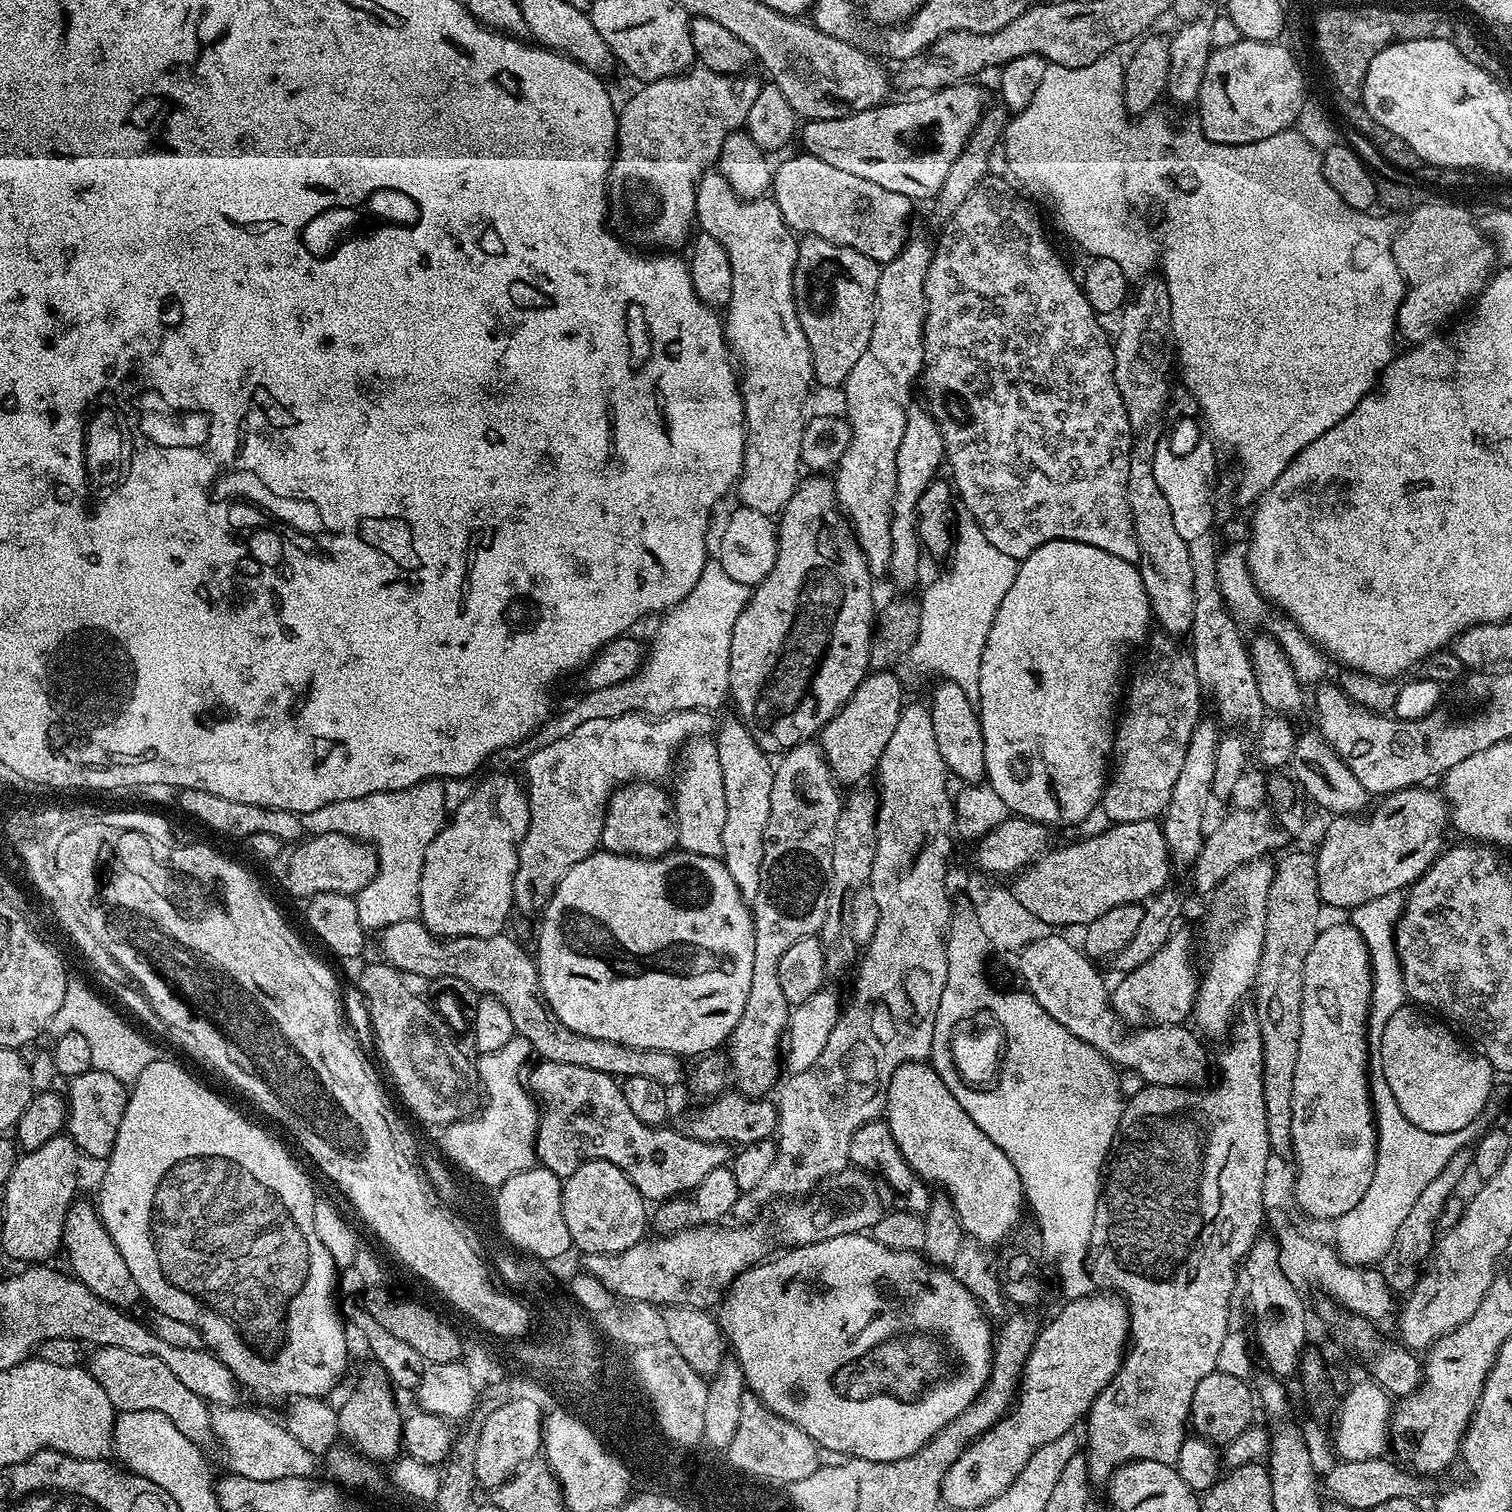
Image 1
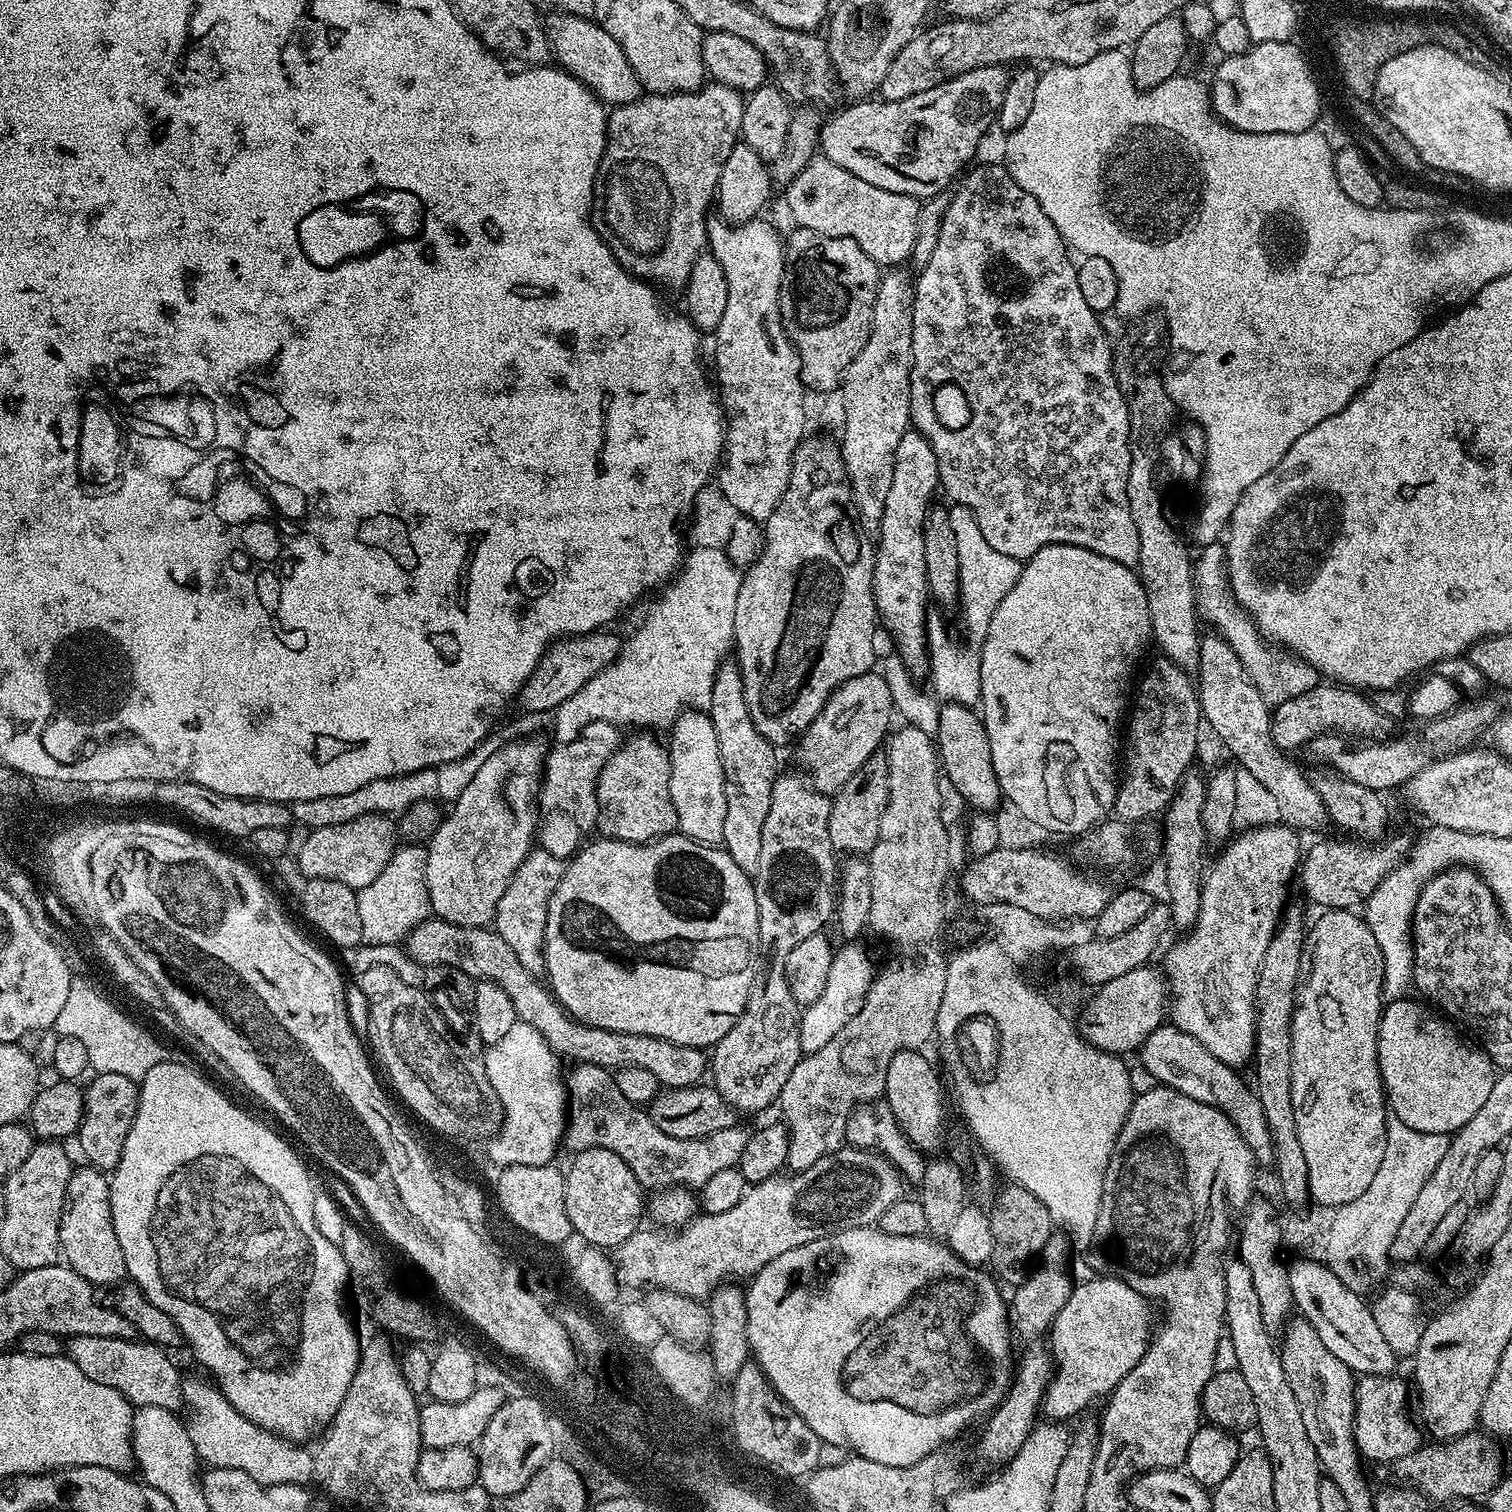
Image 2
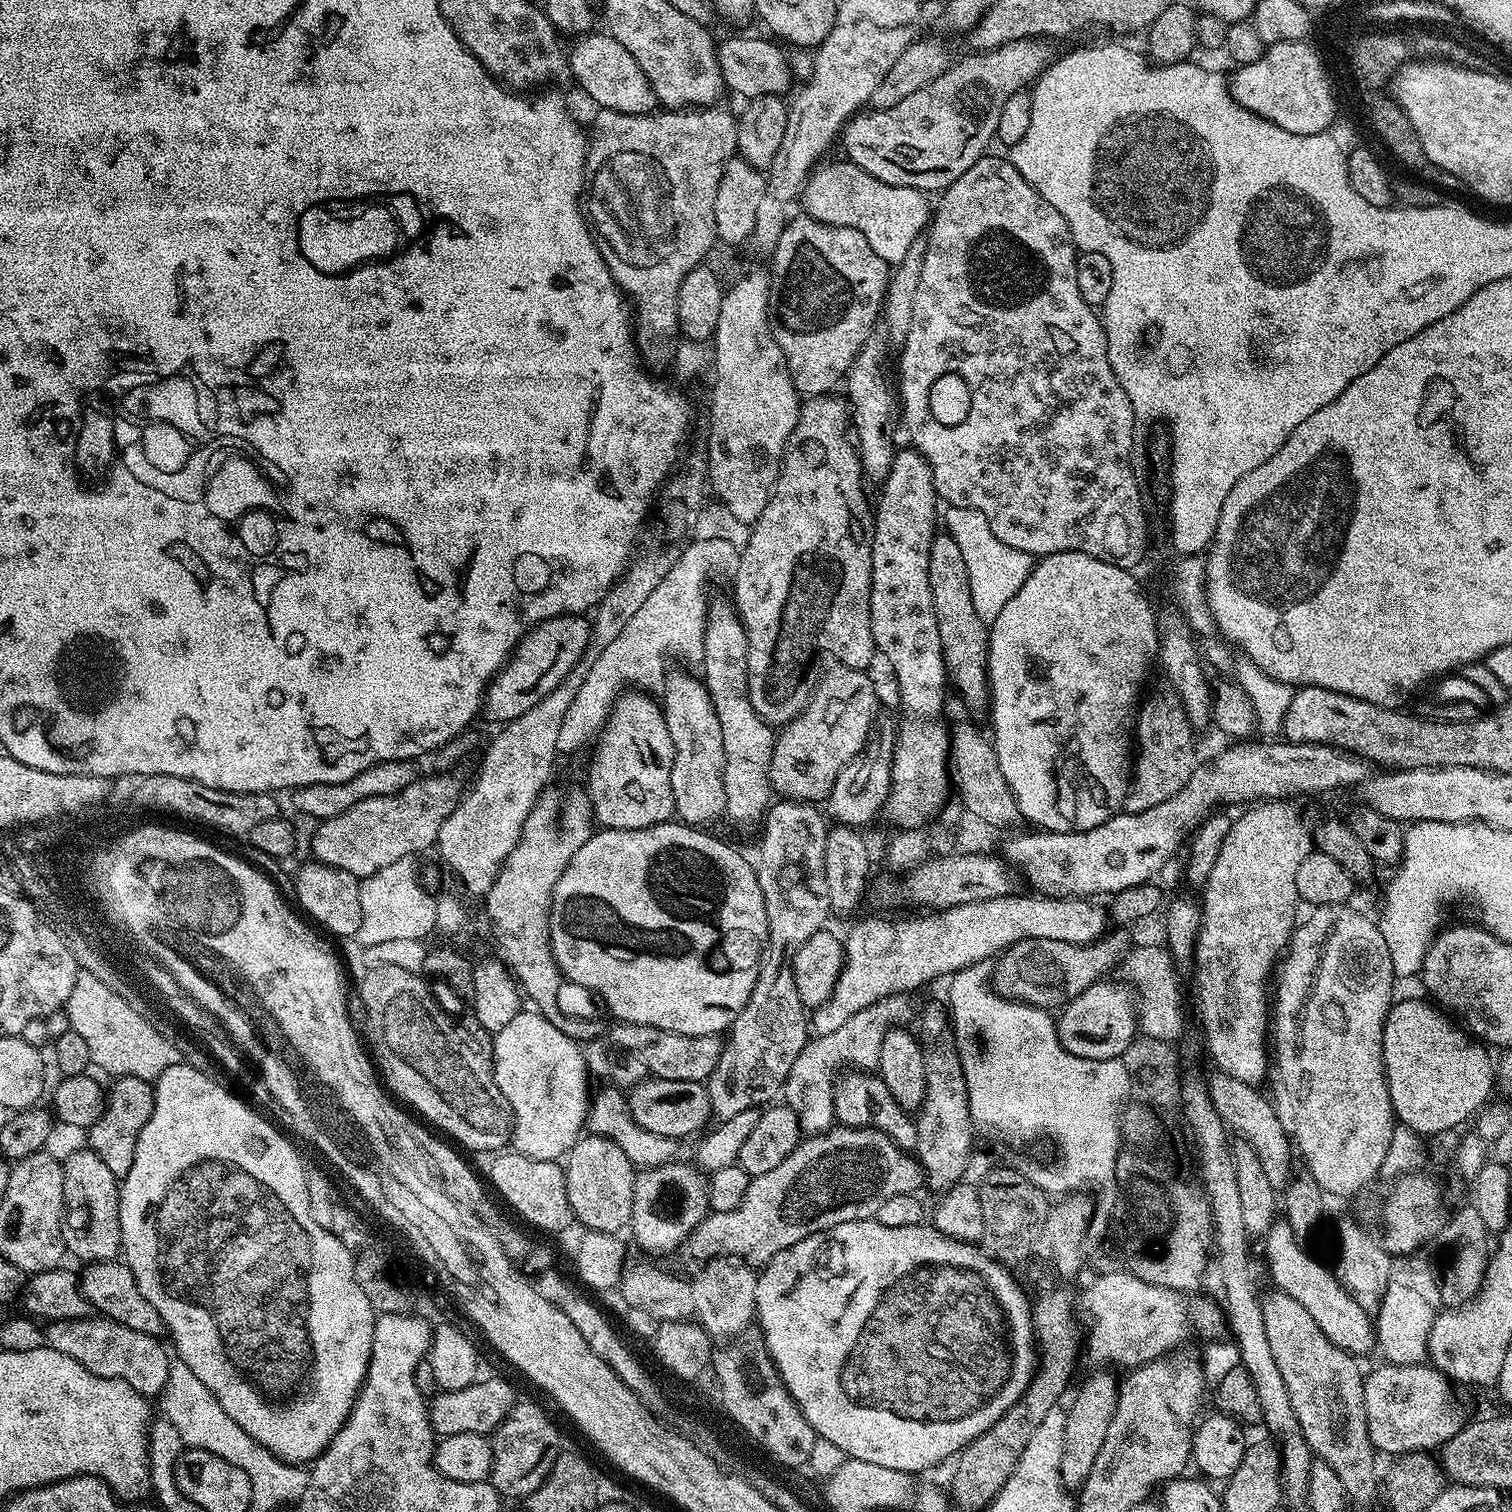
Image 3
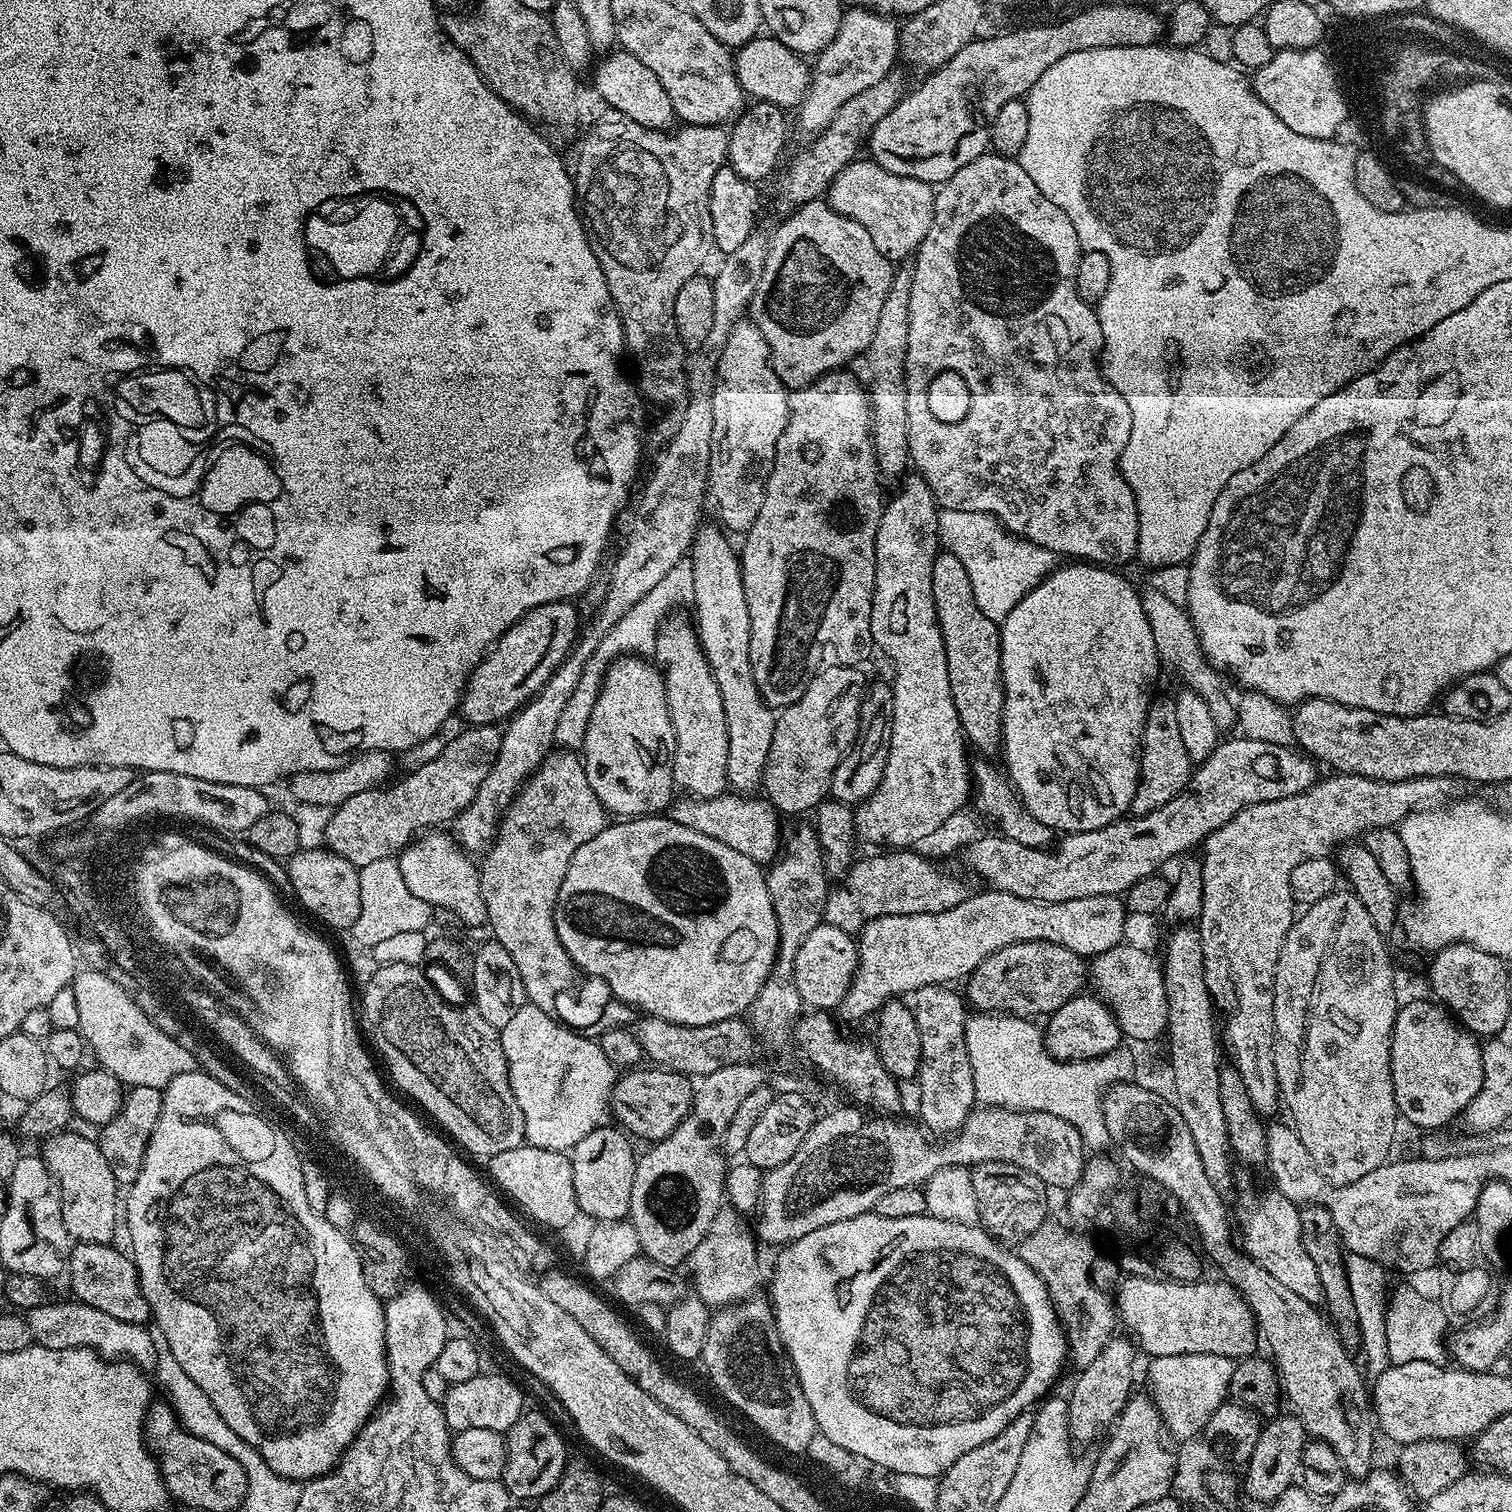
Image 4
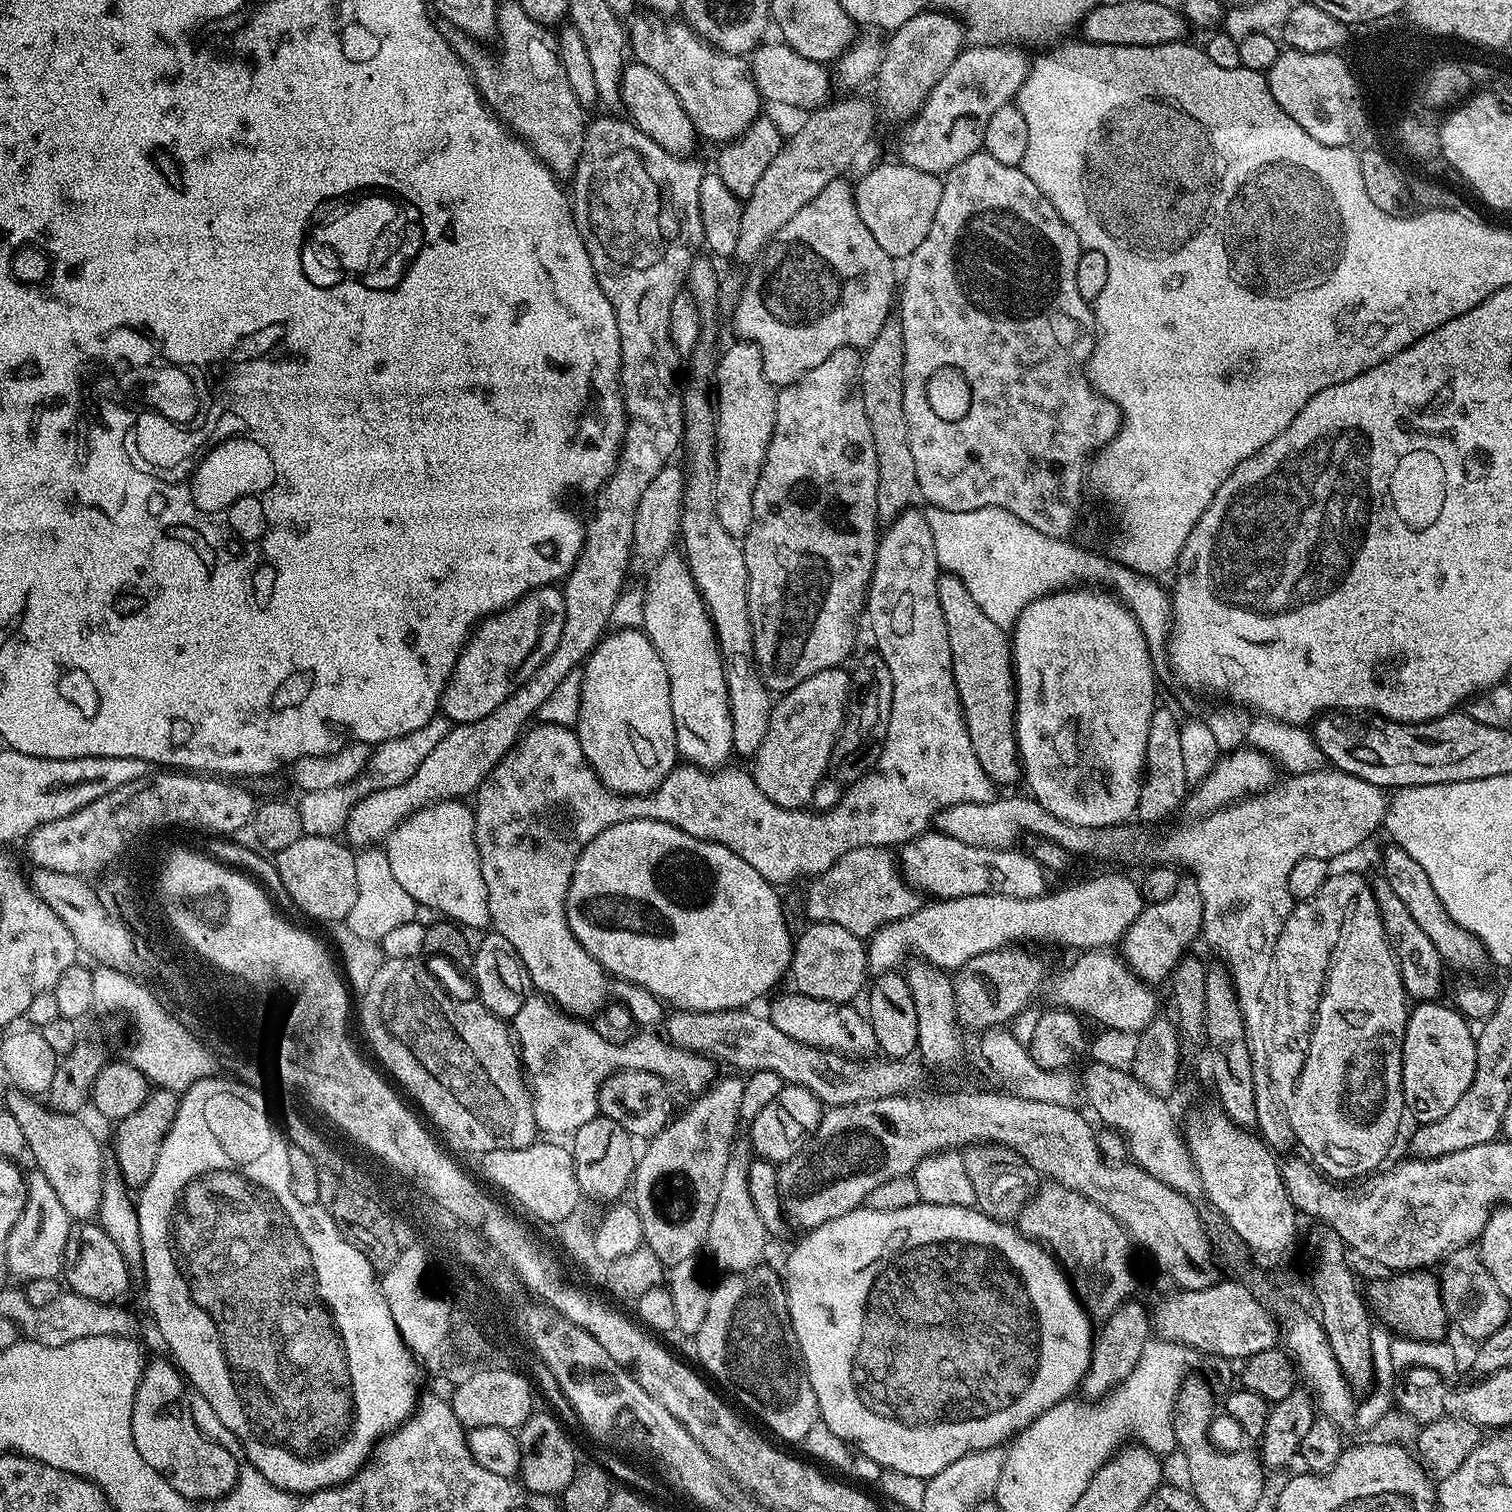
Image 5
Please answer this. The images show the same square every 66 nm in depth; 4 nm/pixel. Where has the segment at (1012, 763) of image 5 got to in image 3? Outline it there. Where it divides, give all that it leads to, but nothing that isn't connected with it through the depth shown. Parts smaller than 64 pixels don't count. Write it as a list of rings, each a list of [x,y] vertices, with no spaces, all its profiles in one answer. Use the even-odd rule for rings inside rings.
[[[947,530],[937,531],[930,542],[930,602],[934,602],[934,618],[938,626],[938,638],[944,651],[944,667],[947,679],[956,687],[958,695],[964,699],[968,708],[987,709],[990,704],[988,690],[988,630],[985,619],[974,610],[974,600],[970,594],[970,578],[966,574],[966,561],[962,559],[962,550],[958,550],[958,542]]]

